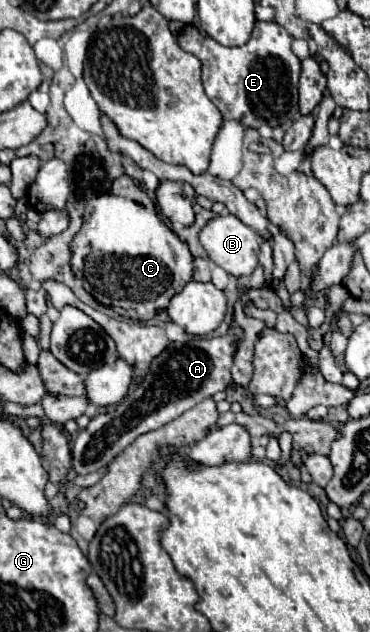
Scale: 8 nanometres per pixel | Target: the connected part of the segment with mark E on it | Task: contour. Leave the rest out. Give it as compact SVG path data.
M256 21L250 41L242 47L224 47L212 37L202 35L194 25L186 25L178 35L180 47L202 61L202 83L204 87L208 87L208 97L212 99L223 118L241 121L248 127L290 127L294 119L300 117L300 61L290 49L292 39L294 37L276 21Z

